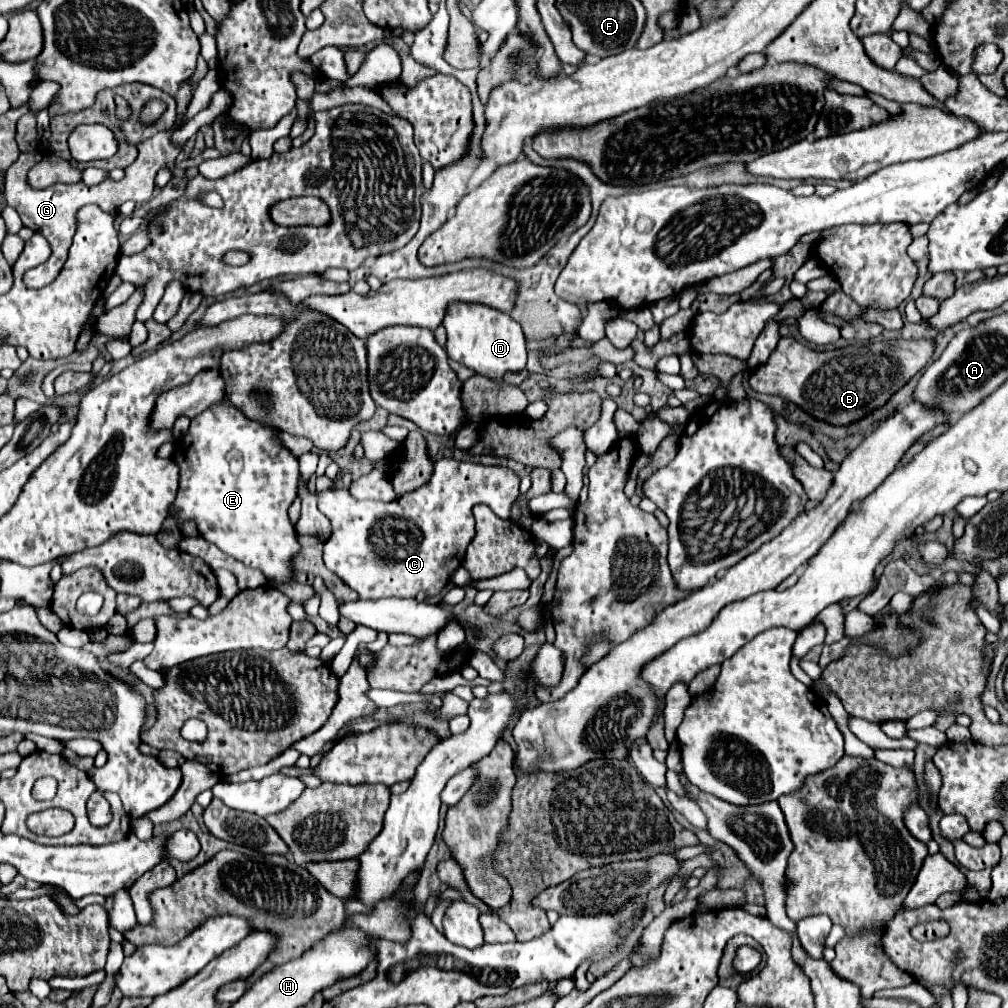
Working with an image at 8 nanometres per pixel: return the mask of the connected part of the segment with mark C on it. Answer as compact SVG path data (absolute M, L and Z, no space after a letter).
M444 458L436 462L430 482L394 502L354 500L348 490L340 488L316 491L318 508L332 524L332 534L324 544L324 564L354 588L362 600L380 600L390 596L414 598L418 592L436 596L448 584L450 574L462 564L460 548L466 548L474 538L472 508L476 504L488 504L500 519L510 519L510 508L520 494L518 486L520 478L508 466L484 466Z

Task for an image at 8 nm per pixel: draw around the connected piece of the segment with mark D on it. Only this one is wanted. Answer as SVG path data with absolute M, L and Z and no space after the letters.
M450 302L442 326L448 332L446 352L452 360L476 370L482 376L500 380L506 370L526 368L526 340L520 324L512 320L506 312L470 304L470 302Z

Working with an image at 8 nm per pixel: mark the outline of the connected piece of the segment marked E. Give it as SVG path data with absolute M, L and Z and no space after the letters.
M212 404L192 420L188 434L176 442L174 462L180 466L180 490L170 506L170 514L178 518L178 522L188 518L196 520L206 540L248 568L262 570L268 582L290 582L290 562L300 550L296 530L288 520L288 508L296 498L298 460L280 446L276 430L246 418L232 404Z

